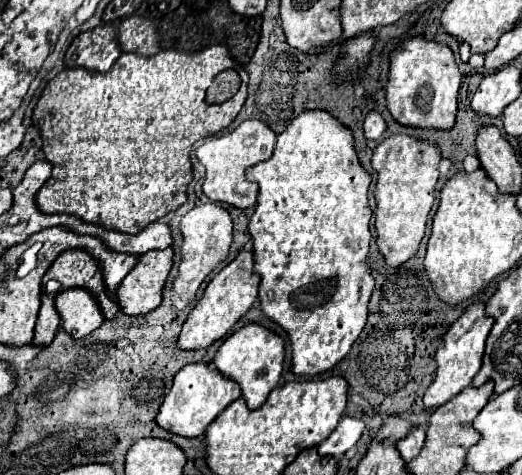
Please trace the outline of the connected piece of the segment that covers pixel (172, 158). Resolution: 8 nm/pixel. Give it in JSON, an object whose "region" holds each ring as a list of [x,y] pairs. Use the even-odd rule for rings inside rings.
{"region":[[[212,45],[198,53],[166,49],[154,57],[122,53],[106,73],[86,69],[66,73],[68,75],[58,75],[46,85],[32,115],[44,143],[42,151],[52,165],[52,177],[36,193],[36,205],[48,215],[68,213],[86,223],[98,223],[110,231],[130,235],[140,233],[186,201],[186,187],[192,181],[192,145],[198,139],[226,129],[248,97],[248,75],[244,67],[230,57],[226,45]],[[226,69],[240,73],[240,91],[222,105],[208,105],[204,99],[206,89],[212,79]]]}

